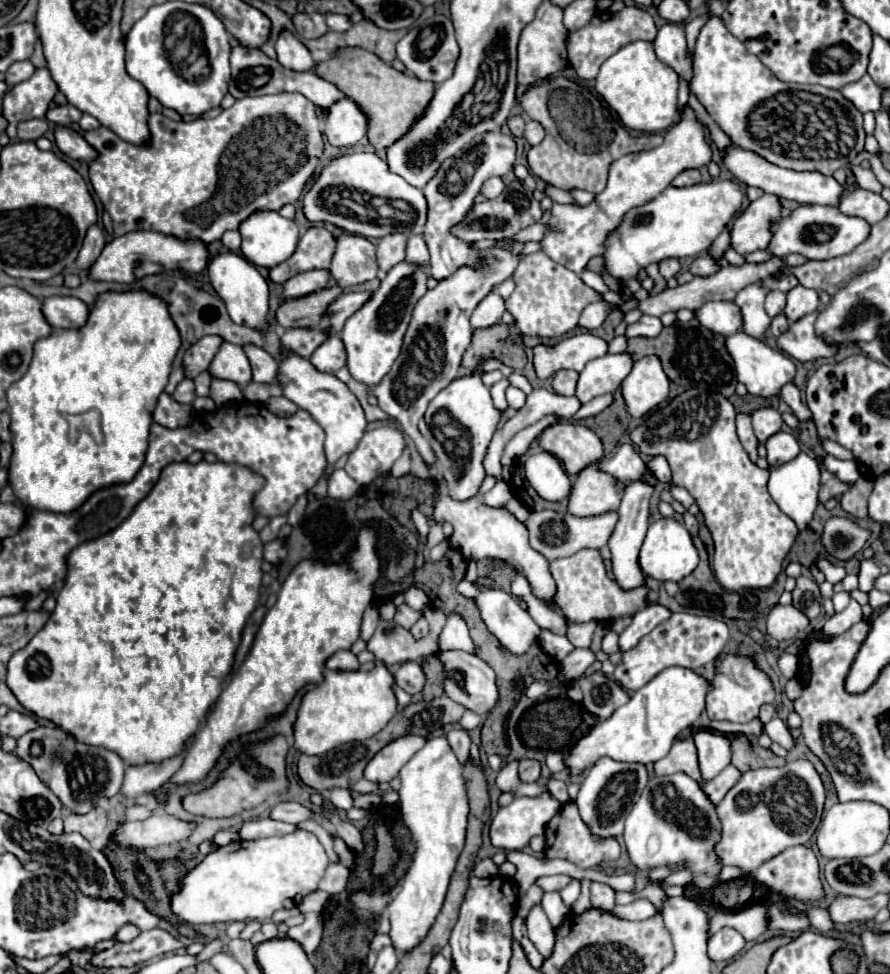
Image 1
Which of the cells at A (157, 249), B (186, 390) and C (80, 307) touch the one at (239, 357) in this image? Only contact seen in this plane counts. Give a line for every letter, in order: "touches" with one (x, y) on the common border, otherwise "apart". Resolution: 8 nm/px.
A: apart
B: apart
C: apart

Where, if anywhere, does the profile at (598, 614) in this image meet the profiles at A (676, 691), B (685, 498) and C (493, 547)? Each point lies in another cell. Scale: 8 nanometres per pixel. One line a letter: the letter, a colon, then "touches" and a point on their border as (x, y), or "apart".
A: apart
B: apart
C: touches (556, 585)

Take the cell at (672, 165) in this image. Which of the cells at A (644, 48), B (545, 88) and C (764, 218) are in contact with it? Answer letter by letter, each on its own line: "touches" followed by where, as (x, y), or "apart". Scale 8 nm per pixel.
A: touches (673, 125)
B: touches (625, 155)
C: apart

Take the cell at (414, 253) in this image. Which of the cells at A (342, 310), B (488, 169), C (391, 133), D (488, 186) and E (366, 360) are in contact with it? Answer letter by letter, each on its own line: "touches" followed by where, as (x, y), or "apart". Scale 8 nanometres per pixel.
A: apart
B: touches (427, 248)
C: apart
D: apart
E: touches (415, 265)

